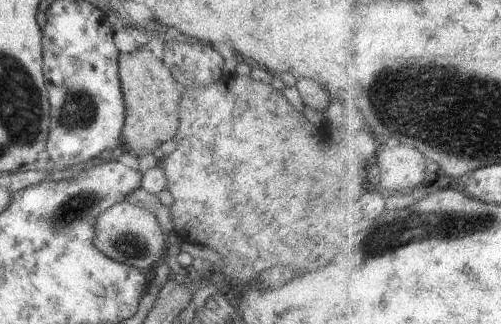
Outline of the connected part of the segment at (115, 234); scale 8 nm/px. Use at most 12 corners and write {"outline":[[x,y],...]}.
{"outline":[[124,200],[96,217],[92,245],[150,273],[166,233],[150,211]]}

